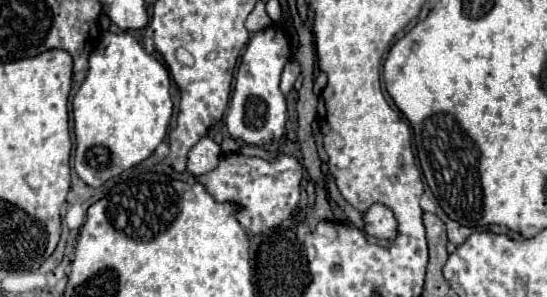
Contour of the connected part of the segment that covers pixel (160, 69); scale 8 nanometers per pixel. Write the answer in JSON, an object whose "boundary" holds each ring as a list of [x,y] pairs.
{"boundary":[[[106,32],[90,54],[90,70],[72,100],[72,114],[76,134],[74,170],[88,186],[102,186],[112,176],[146,160],[166,138],[172,116],[170,74],[154,56],[146,54],[144,48],[128,32]]]}

